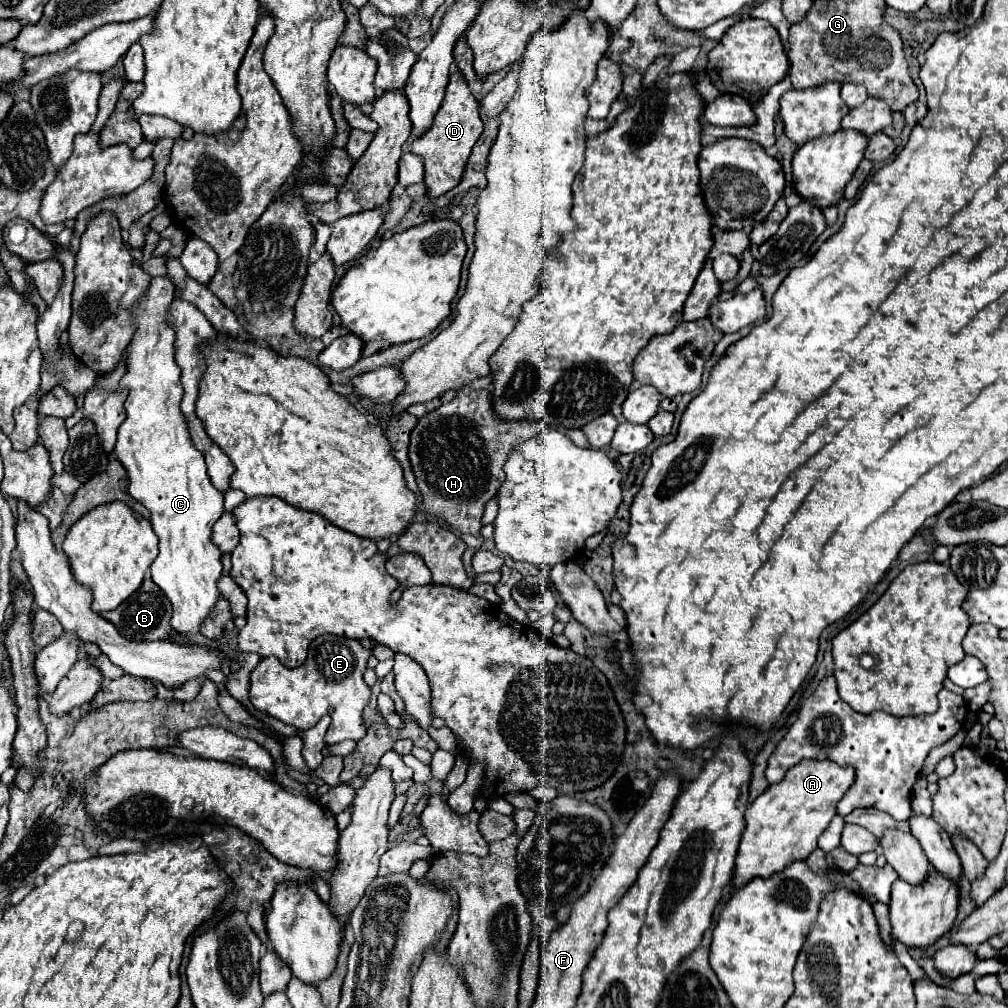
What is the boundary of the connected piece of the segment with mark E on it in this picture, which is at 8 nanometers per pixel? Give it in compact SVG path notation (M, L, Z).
M332 634L318 636L316 640L310 642L306 662L298 668L286 668L276 656L262 658L260 664L250 674L250 702L256 706L256 710L266 712L272 718L278 718L290 726L300 728L300 730L312 728L324 714L330 714L332 724L328 728L328 742L326 744L334 744L334 742L342 742L342 740L356 740L358 742L360 738L366 736L362 710L368 704L370 688L366 686L362 676L366 672L366 664L368 664L370 656L372 656L372 650L364 648L358 640L332 636Z

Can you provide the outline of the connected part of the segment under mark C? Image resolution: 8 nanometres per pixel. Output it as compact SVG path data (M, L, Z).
M166 276L150 278L150 286L140 298L140 302L132 304L132 324L134 334L124 350L124 364L126 374L120 378L118 390L128 390L128 398L124 402L128 418L122 422L118 430L118 442L114 448L116 458L124 466L128 474L128 494L142 502L150 510L150 524L160 540L160 554L150 566L150 576L154 584L162 588L162 592L172 602L172 628L184 636L200 634L200 626L208 616L210 608L220 598L220 590L216 580L222 576L222 562L220 550L210 540L214 522L224 512L224 494L216 490L210 482L204 454L192 444L186 416L180 410L182 402L182 382L180 382L180 366L174 360L174 328L168 324L168 308L174 300L174 286L168 282Z

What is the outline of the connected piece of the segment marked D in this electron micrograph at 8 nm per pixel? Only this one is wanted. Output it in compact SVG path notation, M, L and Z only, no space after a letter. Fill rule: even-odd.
M454 72L454 74L450 74L450 82L446 86L446 96L444 96L438 112L434 114L432 126L422 136L408 142L408 150L424 160L424 182L428 186L428 196L438 198L440 194L452 190L452 186L456 186L456 182L460 182L460 174L464 172L470 150L476 144L476 140L480 138L482 128L484 128L478 108L480 108L480 104L474 98L474 94L470 92L468 84L464 82L464 76Z

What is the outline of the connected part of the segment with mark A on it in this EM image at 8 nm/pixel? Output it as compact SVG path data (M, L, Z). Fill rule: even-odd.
M800 762L788 770L788 776L768 786L746 810L746 828L736 856L736 868L730 884L742 888L752 878L768 878L780 874L796 860L806 860L816 850L818 836L828 828L836 814L836 802L852 786L854 774L848 768L824 762Z

